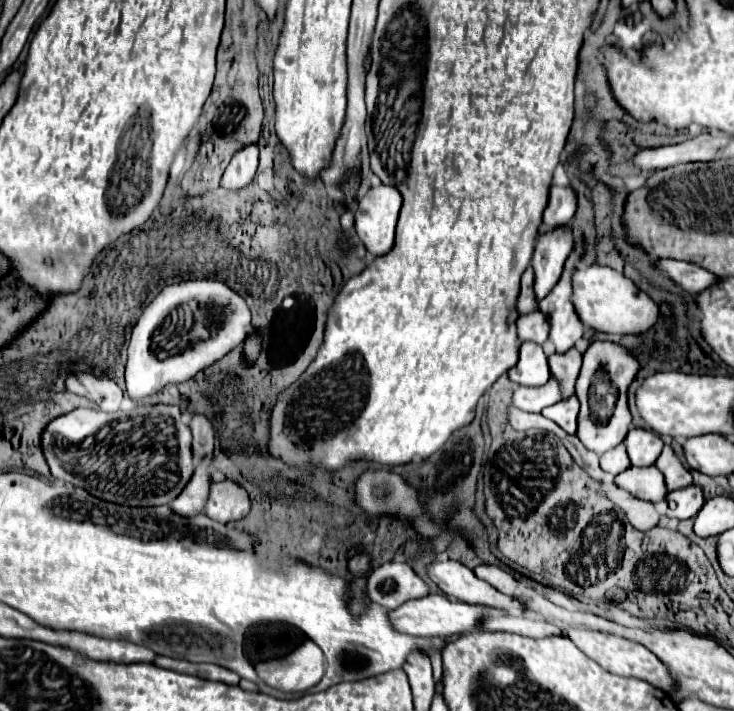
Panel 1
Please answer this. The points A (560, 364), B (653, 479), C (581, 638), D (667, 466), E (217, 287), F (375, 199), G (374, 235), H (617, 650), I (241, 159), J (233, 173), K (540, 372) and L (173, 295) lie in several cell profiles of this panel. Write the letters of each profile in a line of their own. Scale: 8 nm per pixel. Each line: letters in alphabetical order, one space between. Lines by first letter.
A
B
C H
D
E L
F G
I J
K

